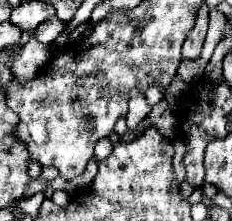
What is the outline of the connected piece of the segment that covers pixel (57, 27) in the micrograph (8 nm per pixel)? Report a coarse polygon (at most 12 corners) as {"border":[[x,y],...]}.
{"border":[[57,16],[39,24],[33,36],[51,44],[63,32],[65,22]]}

